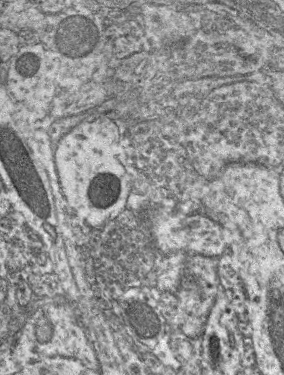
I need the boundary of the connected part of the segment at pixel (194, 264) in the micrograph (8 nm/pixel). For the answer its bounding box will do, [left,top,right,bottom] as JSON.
[155,252,224,322]

